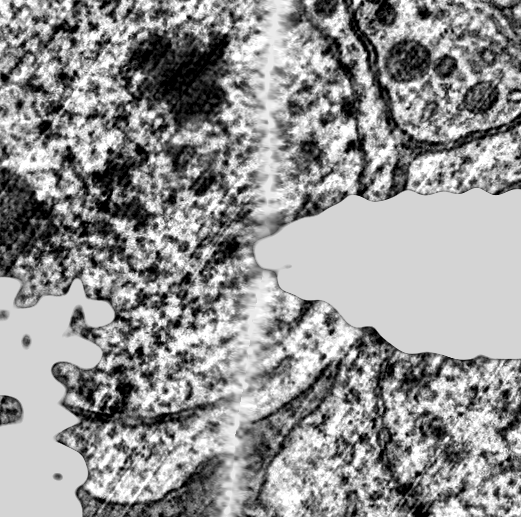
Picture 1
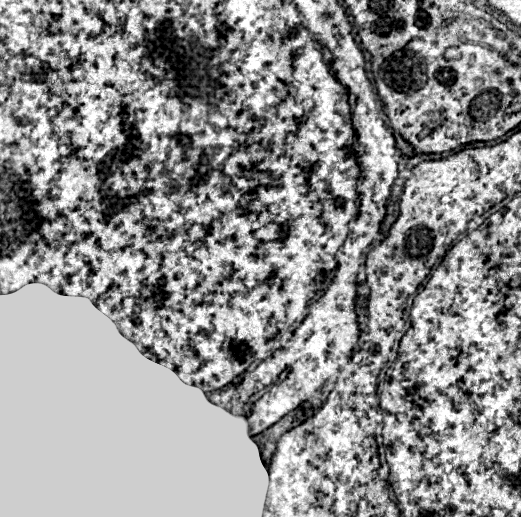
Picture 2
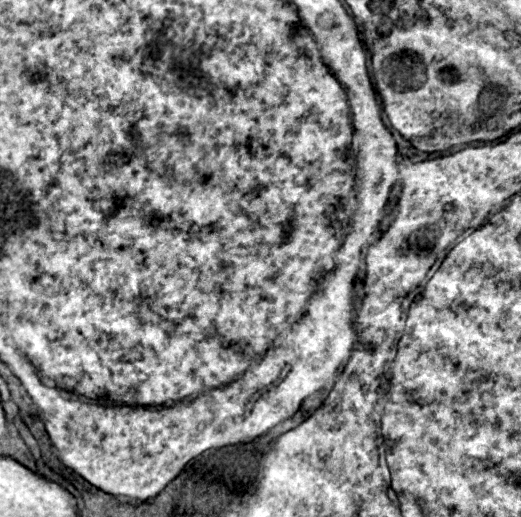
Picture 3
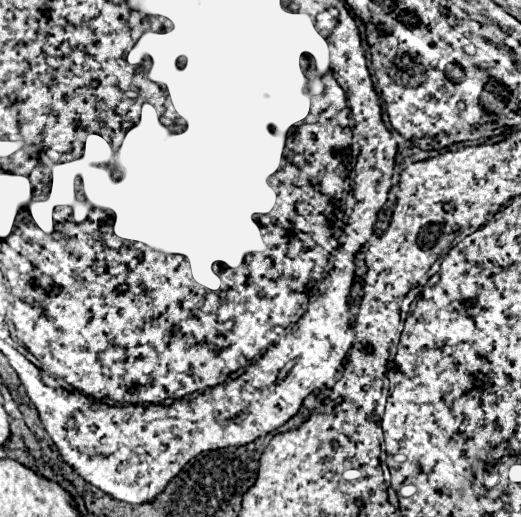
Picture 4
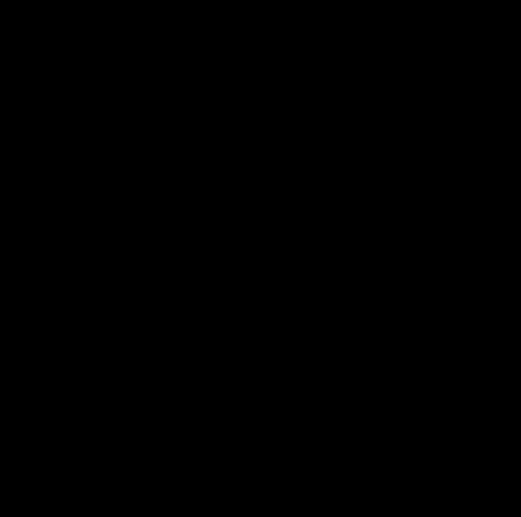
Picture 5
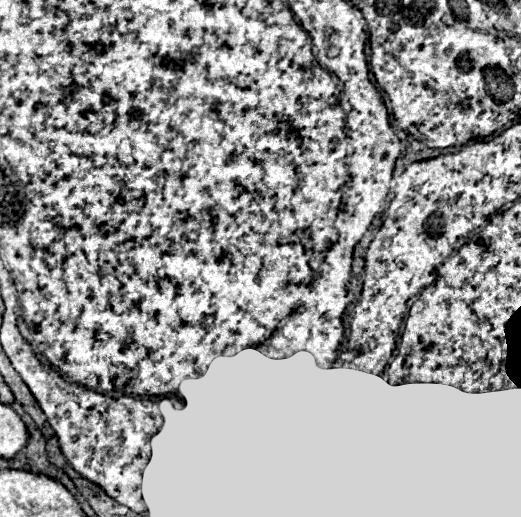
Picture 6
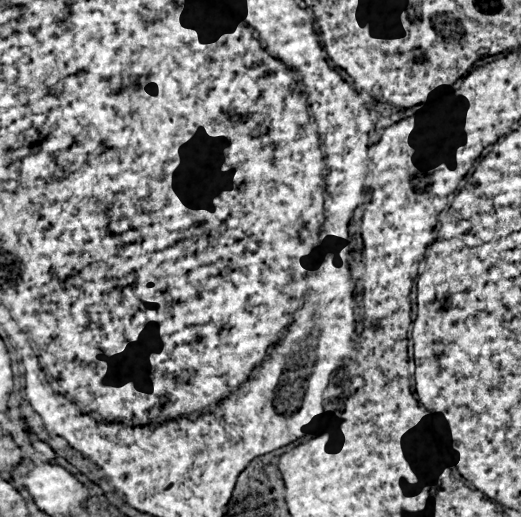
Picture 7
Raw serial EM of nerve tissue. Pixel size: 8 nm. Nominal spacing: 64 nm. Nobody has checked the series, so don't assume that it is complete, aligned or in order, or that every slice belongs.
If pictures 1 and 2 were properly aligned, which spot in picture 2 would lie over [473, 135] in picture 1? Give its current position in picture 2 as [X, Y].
[471, 145]

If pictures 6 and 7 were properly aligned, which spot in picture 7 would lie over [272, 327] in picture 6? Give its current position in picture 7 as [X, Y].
[288, 322]

